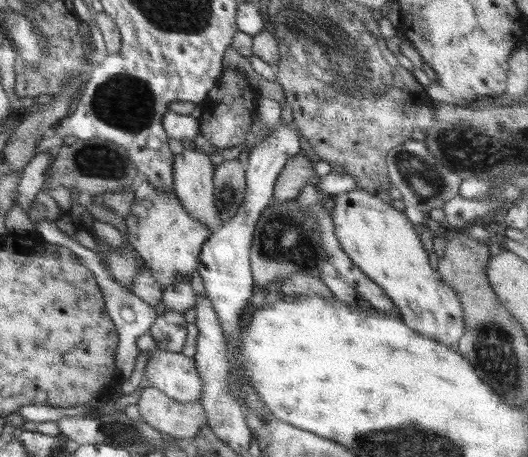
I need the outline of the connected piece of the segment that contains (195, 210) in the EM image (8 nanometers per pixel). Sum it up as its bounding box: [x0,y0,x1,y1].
[173,145,223,232]

